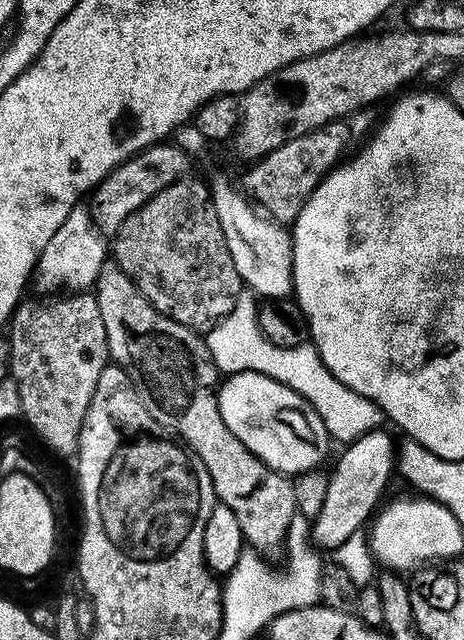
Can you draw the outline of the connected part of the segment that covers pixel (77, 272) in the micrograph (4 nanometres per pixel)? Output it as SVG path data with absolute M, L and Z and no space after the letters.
M86 205L75 206L65 216L65 224L53 232L49 244L41 252L35 267L33 282L43 292L87 292L92 289L101 272L101 268L109 260L109 246L104 235L100 234L91 218L90 209Z

